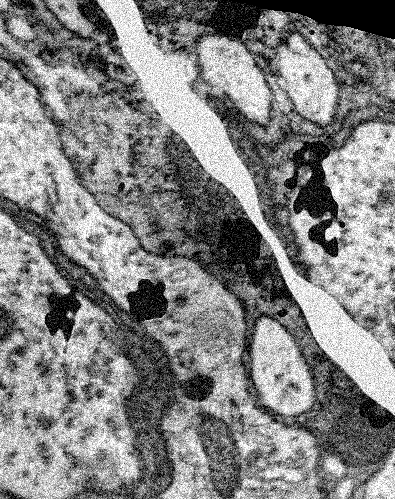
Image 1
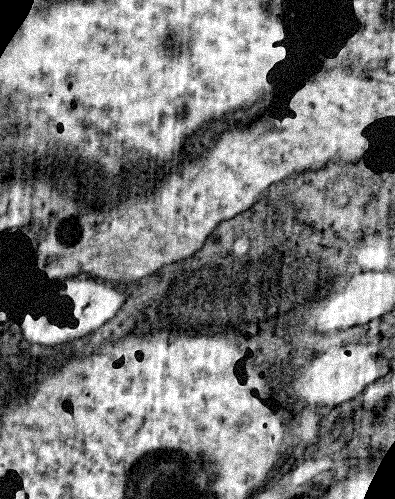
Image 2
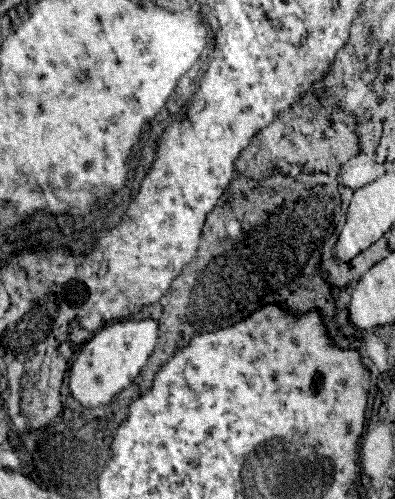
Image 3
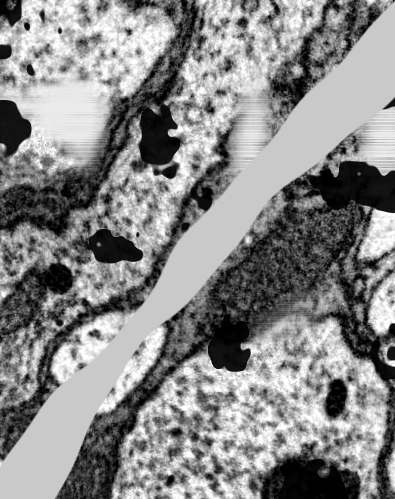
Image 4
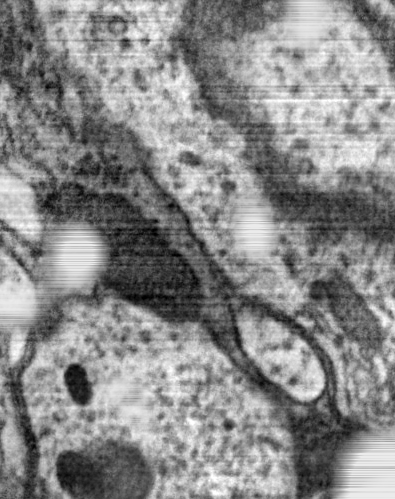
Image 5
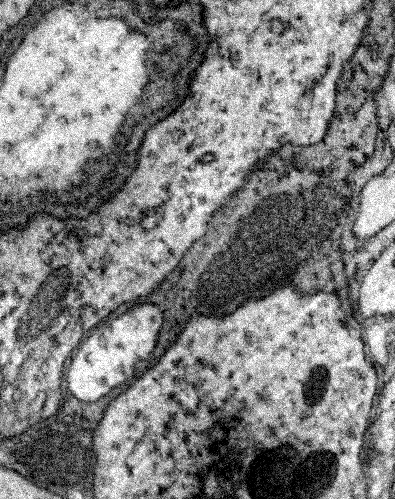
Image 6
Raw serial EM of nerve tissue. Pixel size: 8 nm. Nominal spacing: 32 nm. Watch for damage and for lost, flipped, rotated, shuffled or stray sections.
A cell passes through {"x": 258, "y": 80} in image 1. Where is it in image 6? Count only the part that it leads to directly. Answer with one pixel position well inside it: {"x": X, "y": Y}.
{"x": 385, "y": 199}

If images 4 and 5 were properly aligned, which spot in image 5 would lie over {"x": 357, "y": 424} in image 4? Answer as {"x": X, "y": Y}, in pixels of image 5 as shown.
{"x": 57, "y": 408}

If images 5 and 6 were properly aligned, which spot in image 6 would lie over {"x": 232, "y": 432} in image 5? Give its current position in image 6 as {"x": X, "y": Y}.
{"x": 162, "y": 432}

